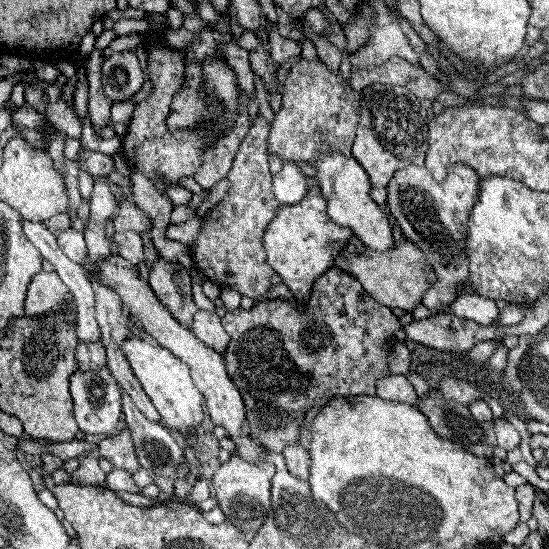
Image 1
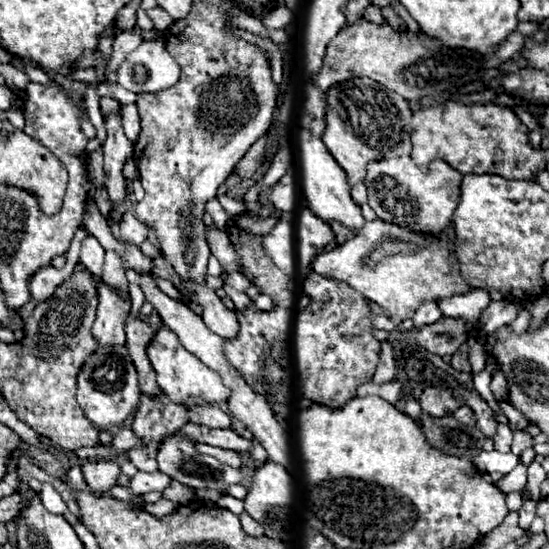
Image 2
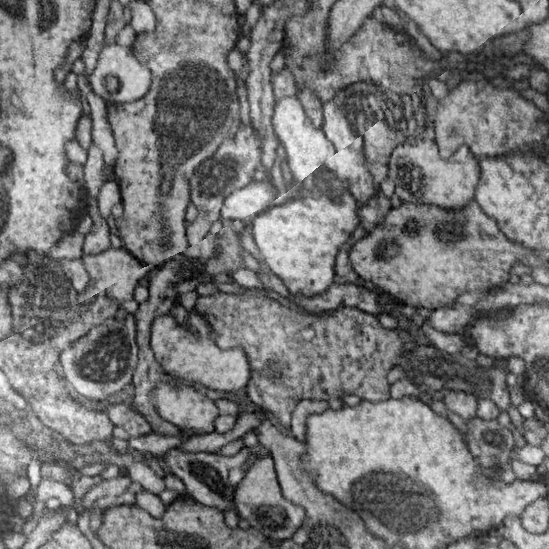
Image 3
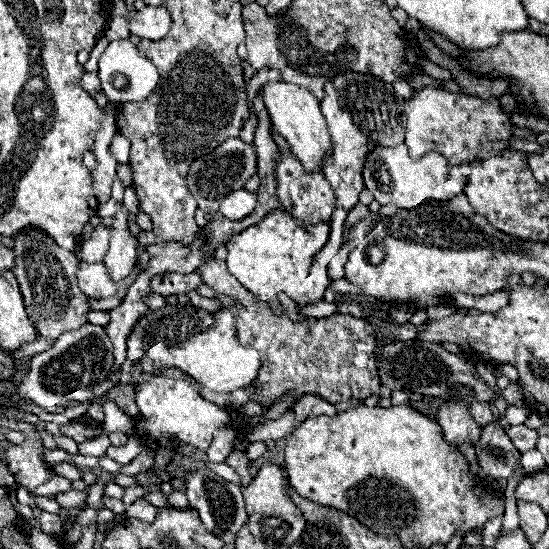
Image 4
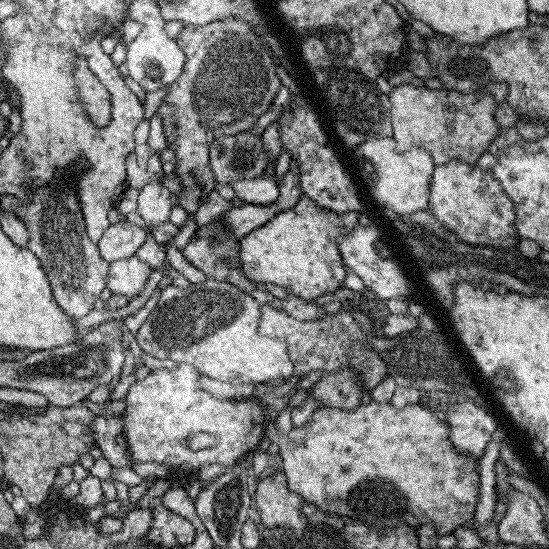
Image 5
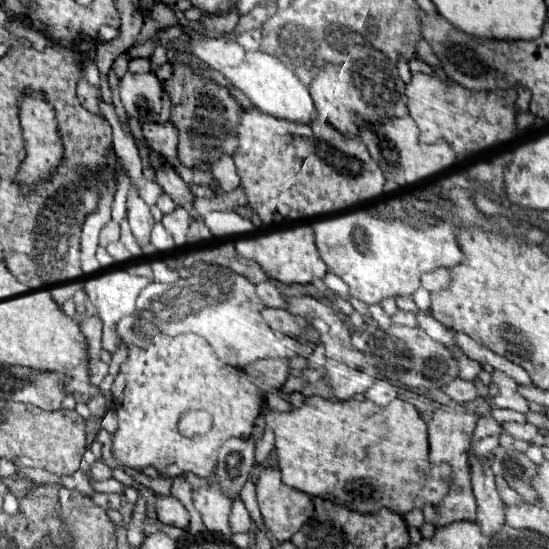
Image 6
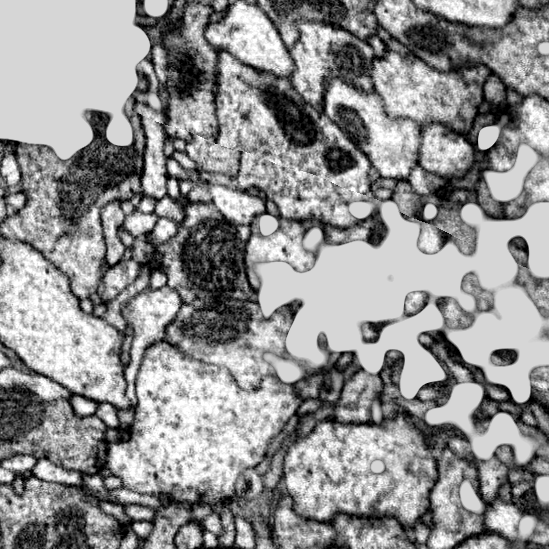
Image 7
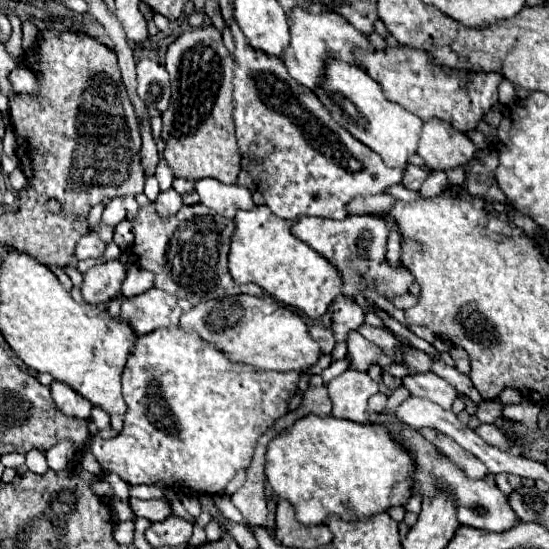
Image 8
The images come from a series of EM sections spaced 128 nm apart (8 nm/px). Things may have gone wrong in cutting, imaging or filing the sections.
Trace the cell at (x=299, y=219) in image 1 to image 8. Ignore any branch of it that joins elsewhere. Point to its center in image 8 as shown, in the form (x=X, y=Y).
(x=264, y=252)

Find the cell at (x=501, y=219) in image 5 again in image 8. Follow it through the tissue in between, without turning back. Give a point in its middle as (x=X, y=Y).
(x=442, y=148)

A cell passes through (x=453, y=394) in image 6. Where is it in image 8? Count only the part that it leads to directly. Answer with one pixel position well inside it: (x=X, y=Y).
(x=428, y=385)

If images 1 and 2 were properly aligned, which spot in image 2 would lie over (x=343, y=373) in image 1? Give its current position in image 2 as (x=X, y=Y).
(x=325, y=373)

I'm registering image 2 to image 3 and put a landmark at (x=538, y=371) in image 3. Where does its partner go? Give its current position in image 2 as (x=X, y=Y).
(x=515, y=379)

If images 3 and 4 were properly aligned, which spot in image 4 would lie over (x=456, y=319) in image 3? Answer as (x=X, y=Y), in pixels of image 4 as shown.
(x=452, y=322)

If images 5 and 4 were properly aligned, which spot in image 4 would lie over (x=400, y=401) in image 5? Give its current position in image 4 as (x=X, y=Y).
(x=389, y=408)

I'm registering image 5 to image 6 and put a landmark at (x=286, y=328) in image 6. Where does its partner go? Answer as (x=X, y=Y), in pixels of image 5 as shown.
(x=306, y=338)

